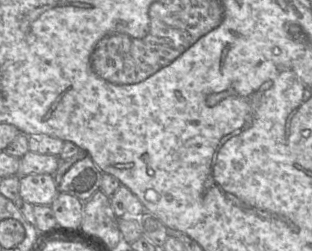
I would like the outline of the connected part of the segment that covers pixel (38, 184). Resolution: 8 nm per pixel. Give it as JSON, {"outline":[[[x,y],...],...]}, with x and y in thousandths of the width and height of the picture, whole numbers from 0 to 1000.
{"outline":[[[170,693],[64,701],[61,777],[99,817],[157,817],[183,781]]]}

